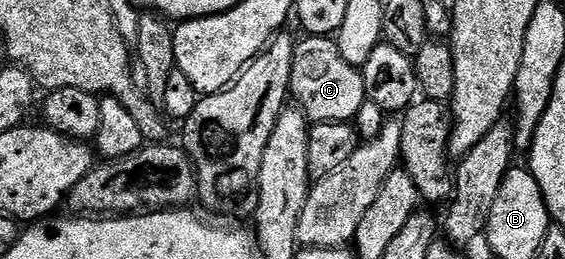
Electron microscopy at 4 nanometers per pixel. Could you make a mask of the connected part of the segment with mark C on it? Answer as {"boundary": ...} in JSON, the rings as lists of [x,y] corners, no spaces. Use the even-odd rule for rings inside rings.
{"boundary":[[[306,36],[295,48],[290,91],[292,98],[304,111],[311,123],[354,122],[361,106],[366,102],[366,89],[359,67],[348,64],[340,56],[337,41],[330,36]]]}

